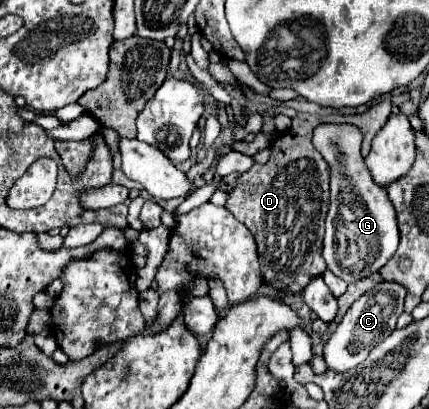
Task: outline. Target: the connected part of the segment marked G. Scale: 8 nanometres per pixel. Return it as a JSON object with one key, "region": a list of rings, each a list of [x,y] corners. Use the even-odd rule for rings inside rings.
{"region":[[[319,125],[313,131],[313,145],[323,155],[323,159],[331,167],[331,205],[327,215],[327,231],[323,239],[323,259],[327,263],[327,269],[349,283],[349,275],[355,279],[363,279],[375,271],[379,271],[391,255],[397,251],[399,245],[399,229],[397,229],[397,215],[393,209],[393,203],[387,197],[387,191],[373,183],[363,157],[359,153],[361,149],[361,131],[355,125]]]}

